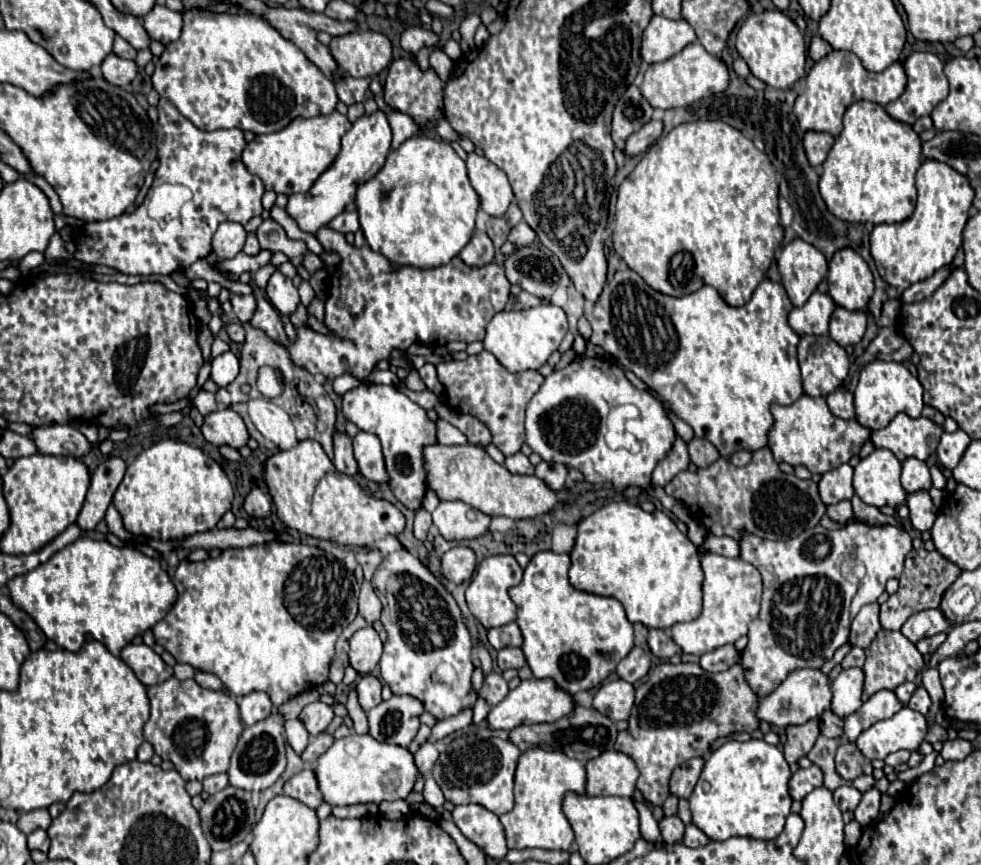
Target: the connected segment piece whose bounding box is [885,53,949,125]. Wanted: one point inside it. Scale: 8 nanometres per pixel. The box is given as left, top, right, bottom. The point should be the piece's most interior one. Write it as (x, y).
(926, 85)

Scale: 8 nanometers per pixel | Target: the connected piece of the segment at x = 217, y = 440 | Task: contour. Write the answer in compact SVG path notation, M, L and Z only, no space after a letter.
M223 409L223 411L213 411L207 417L203 417L201 433L207 435L205 441L213 445L231 445L235 449L247 445L249 433L243 423L243 419L233 411L233 409Z

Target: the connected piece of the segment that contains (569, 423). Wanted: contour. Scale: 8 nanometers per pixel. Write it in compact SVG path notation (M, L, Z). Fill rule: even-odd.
M589 357L575 359L545 379L541 389L527 403L525 433L527 445L533 453L541 455L543 461L575 467L589 483L595 485L609 481L613 483L615 491L623 491L629 485L647 489L651 485L651 473L657 461L669 453L675 439L673 423L667 419L665 409L655 397L651 397L647 391L639 391L615 363ZM625 403L633 403L641 411L639 419L633 421L633 435L641 445L637 453L627 449L613 451L603 439L609 411Z

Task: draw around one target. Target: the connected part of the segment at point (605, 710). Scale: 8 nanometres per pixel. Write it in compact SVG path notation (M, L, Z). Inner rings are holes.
M615 679L599 687L599 691L593 697L593 707L605 717L613 721L621 721L629 717L633 699L635 699L633 685L623 679Z

